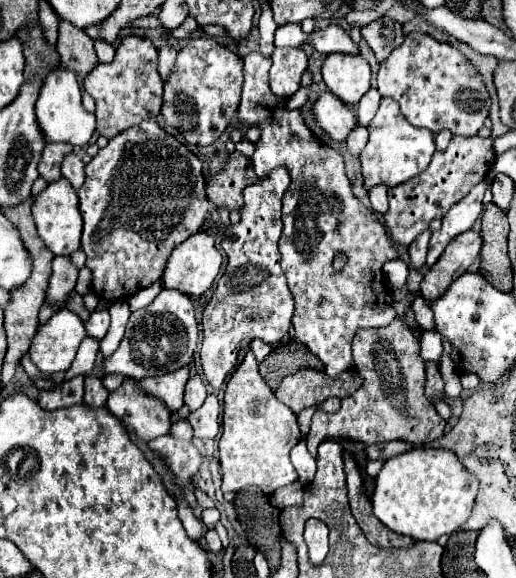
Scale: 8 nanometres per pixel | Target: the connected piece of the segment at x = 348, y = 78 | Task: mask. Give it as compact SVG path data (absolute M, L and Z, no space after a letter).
M359 54L327 56L321 68L321 74L323 74L323 82L327 84L329 92L335 94L347 106L359 104L361 96L371 88L369 64Z

